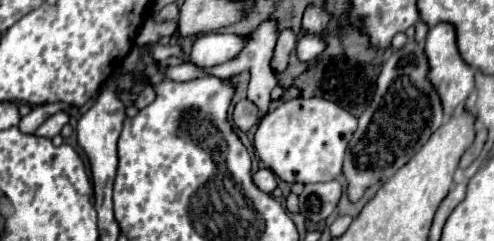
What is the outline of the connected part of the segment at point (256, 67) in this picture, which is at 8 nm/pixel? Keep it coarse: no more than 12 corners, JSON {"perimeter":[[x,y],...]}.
{"perimeter":[[266,18],[236,58],[206,68],[230,80],[250,72],[248,98],[260,118],[268,112],[272,88],[270,68],[278,22]]}

